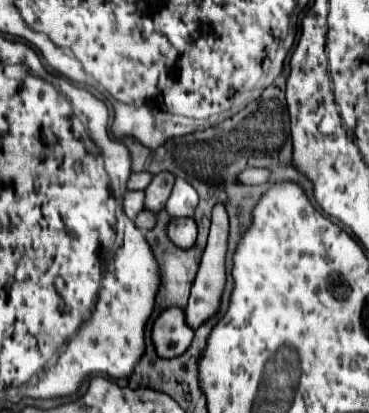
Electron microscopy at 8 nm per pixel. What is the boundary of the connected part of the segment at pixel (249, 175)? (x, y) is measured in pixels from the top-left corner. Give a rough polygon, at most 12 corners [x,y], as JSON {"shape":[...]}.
{"shape":[[245,169],[239,185],[259,185],[269,179],[267,169]]}

